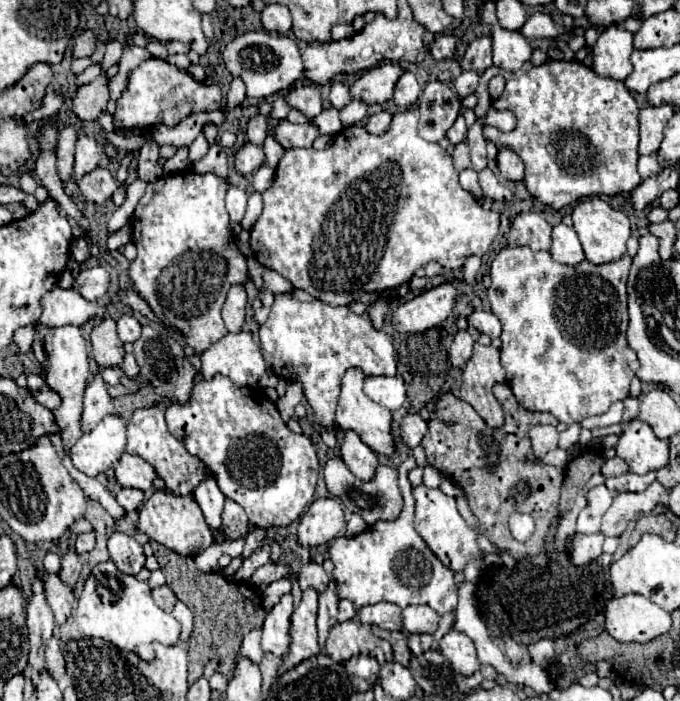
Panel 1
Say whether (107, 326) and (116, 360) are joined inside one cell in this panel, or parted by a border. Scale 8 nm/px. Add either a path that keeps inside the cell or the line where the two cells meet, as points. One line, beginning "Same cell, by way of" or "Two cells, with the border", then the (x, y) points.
Same cell, by way of (115, 358)

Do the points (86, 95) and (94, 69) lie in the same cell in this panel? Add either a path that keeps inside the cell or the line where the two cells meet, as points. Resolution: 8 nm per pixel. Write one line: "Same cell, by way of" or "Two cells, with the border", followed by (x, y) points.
Two cells, with the border (78, 87), (80, 85), (90, 84), (91, 82), (94, 82), (102, 74), (103, 71)

